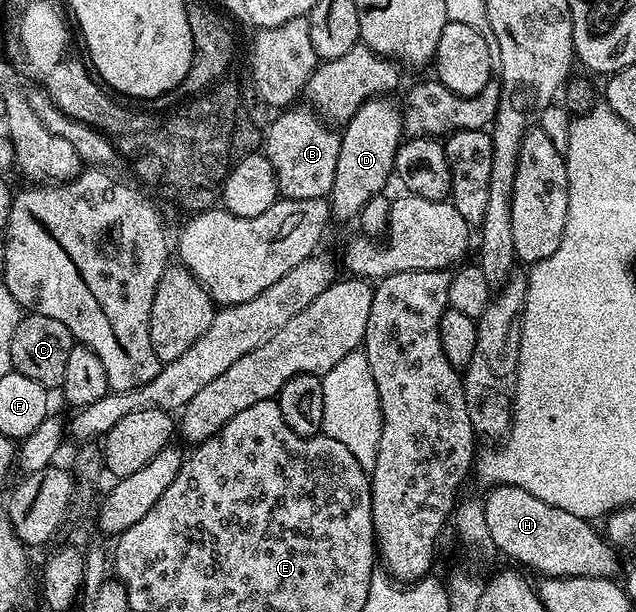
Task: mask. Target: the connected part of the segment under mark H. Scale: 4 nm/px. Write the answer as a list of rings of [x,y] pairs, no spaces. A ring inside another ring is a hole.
[[[492,485],[482,499],[485,524],[489,528],[490,545],[496,546],[507,558],[512,558],[520,567],[540,570],[540,575],[548,578],[610,578],[616,577],[619,558],[616,547],[606,541],[602,533],[594,530],[586,518],[578,518],[562,508],[553,507],[536,496],[531,496],[524,488],[507,485]]]

